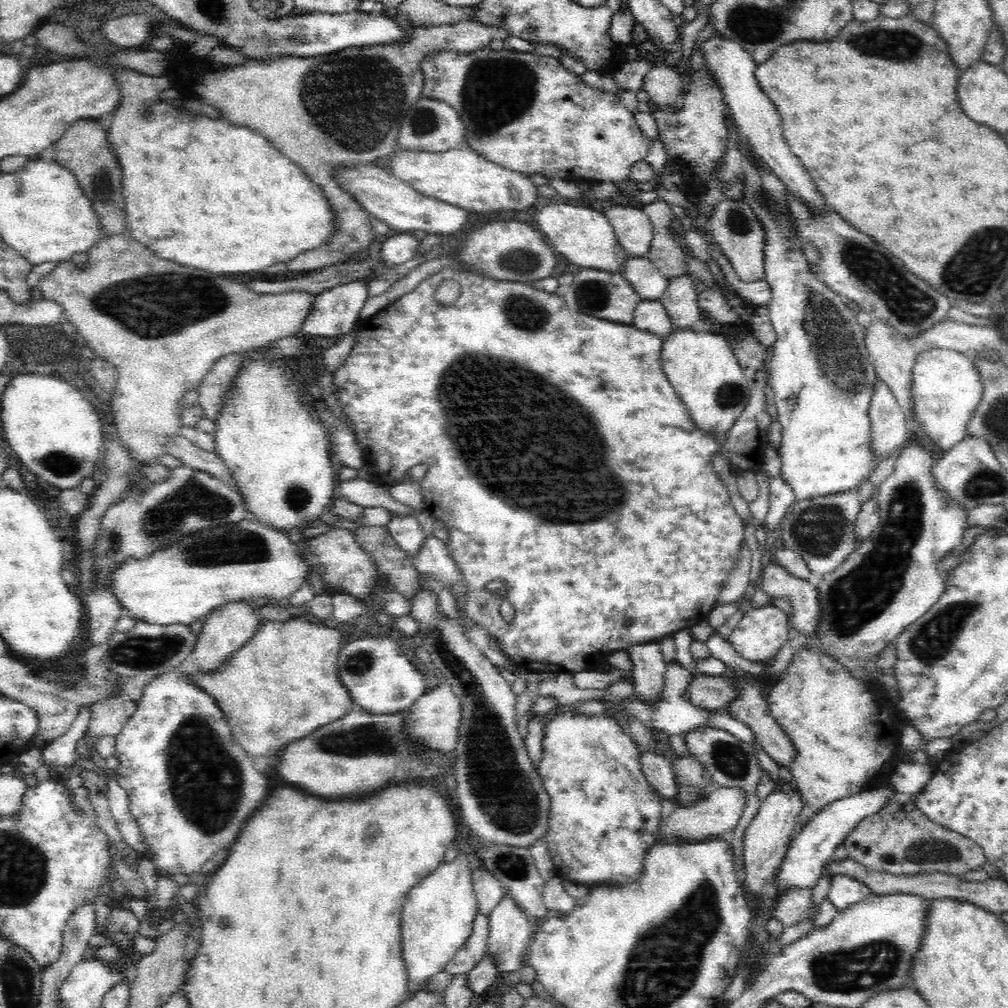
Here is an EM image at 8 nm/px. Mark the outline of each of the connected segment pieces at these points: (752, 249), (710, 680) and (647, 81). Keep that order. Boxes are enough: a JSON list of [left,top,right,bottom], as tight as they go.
[[706,199,765,282],[688,674,738,710],[643,62,686,105]]

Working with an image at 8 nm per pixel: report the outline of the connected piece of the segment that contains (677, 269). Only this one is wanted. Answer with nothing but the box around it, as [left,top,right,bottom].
[641,197,687,279]

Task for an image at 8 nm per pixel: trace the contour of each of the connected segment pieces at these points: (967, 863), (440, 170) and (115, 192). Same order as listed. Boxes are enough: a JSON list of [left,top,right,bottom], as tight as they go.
[[843,801,987,876],[387,145,540,211],[52,118,128,237]]

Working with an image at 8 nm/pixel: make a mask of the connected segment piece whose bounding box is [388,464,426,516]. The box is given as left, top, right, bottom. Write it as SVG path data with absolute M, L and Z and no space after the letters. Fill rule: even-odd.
M416 464L416 466L406 474L406 478L402 480L401 484L388 489L394 500L398 500L402 502L402 504L414 509L414 516L424 510L421 480L425 474L426 468L420 464Z

